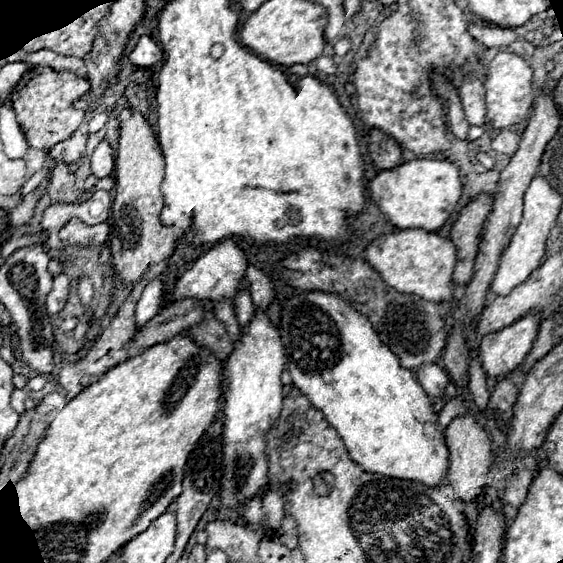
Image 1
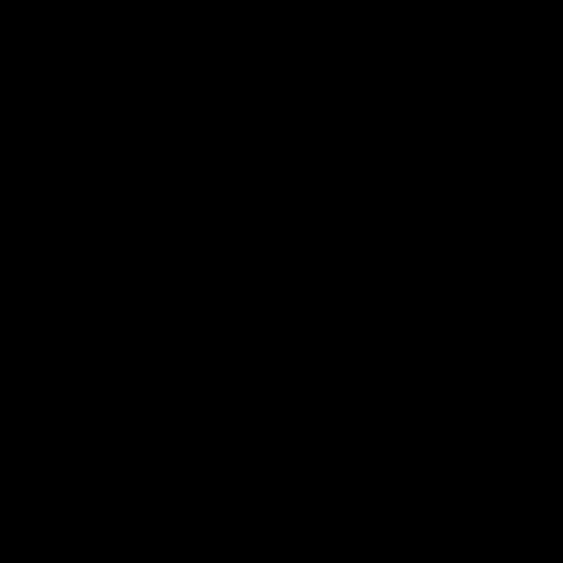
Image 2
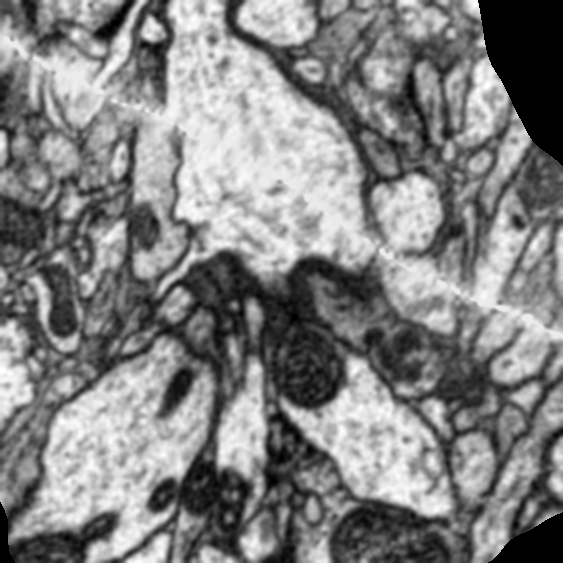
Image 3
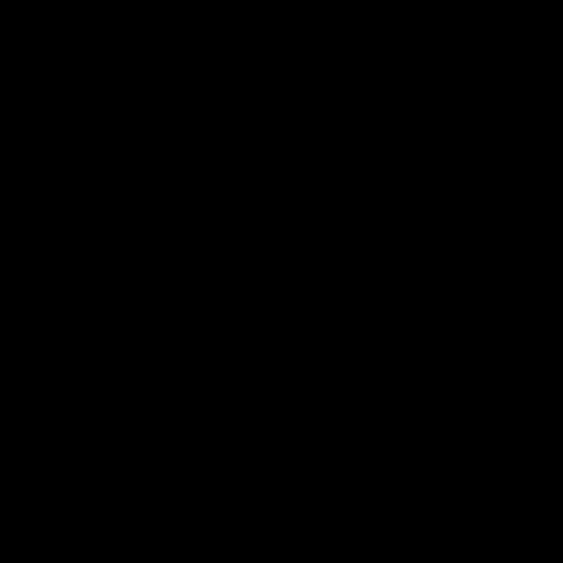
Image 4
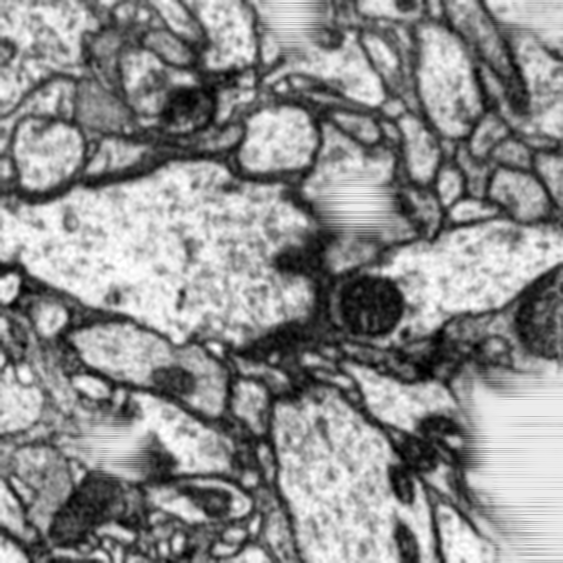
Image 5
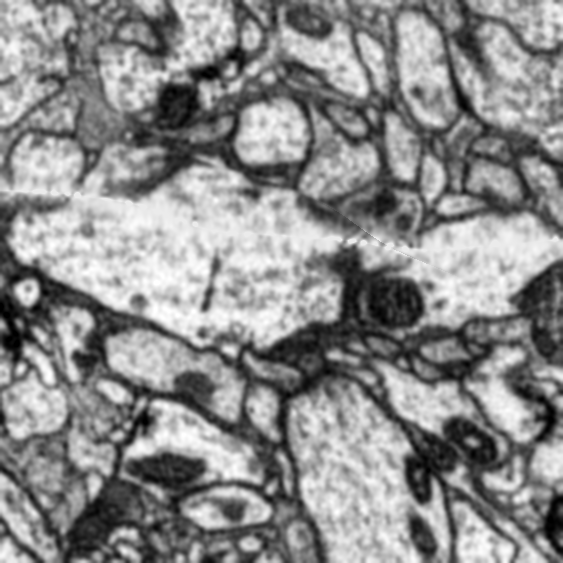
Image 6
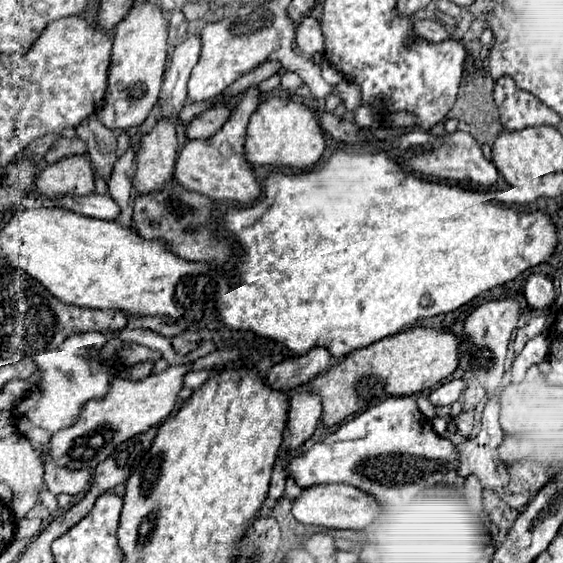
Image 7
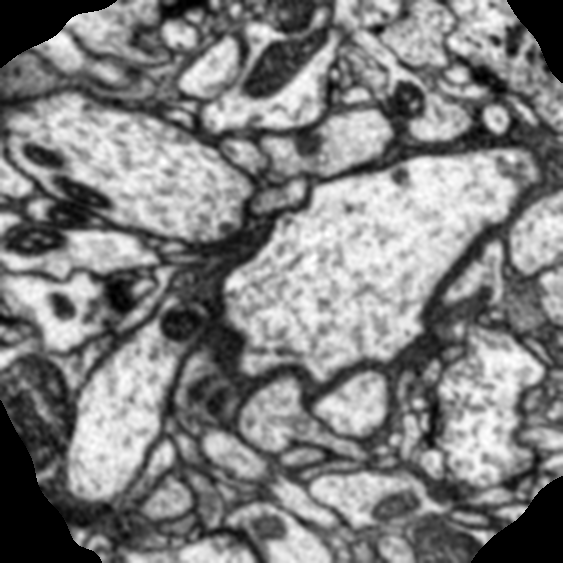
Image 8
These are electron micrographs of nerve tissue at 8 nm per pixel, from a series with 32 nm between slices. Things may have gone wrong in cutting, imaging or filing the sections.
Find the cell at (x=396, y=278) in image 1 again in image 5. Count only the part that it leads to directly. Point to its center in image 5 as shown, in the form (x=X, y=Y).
(x=347, y=171)

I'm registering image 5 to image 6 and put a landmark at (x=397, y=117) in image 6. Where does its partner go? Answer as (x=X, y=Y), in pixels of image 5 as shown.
(x=414, y=124)

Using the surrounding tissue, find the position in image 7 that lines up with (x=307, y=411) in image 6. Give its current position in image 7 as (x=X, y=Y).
(x=260, y=409)

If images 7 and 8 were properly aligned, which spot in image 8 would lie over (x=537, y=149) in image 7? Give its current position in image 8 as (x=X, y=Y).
(x=550, y=246)

